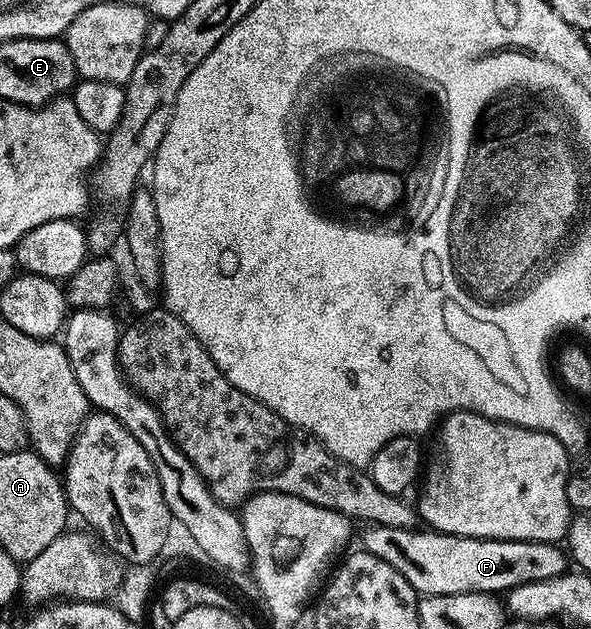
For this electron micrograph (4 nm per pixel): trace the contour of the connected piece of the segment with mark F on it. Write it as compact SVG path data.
M370 525L362 533L361 548L365 552L384 559L419 595L464 595L465 593L505 594L517 585L530 584L532 581L548 580L567 572L568 557L565 552L558 550L559 546L545 541L492 541L485 537L454 537L451 533L425 531L418 533L414 529L393 529L383 525Z

